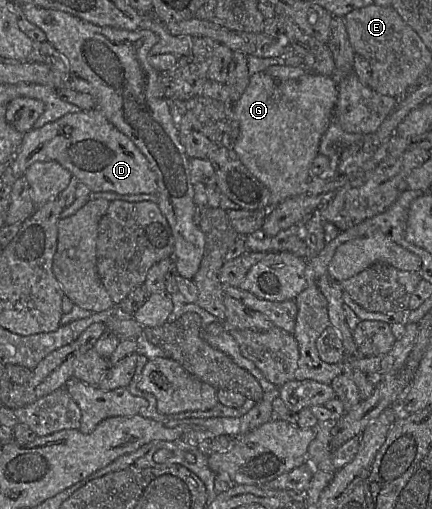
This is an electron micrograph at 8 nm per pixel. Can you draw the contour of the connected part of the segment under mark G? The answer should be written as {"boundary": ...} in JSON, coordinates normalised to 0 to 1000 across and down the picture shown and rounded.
{"boundary":[[[613,141],[579,151],[558,193],[542,204],[542,226],[556,263],[539,289],[558,320],[627,379],[627,407],[653,395],[708,379],[715,334],[738,303],[745,267],[769,240],[780,198],[780,163],[773,153],[711,141],[683,157],[639,161]]]}

